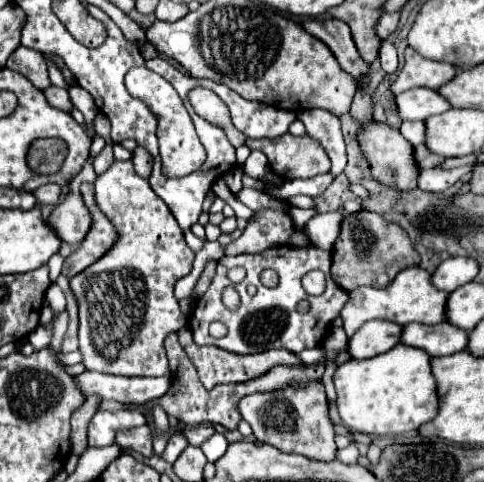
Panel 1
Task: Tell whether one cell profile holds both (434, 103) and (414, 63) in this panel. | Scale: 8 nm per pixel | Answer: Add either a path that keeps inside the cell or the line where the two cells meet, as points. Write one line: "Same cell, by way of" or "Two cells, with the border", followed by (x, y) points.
Two cells, with the border (396, 96), (399, 93), (402, 93), (403, 91), (408, 91), (409, 89), (414, 89), (415, 87), (428, 87), (431, 89), (439, 90)

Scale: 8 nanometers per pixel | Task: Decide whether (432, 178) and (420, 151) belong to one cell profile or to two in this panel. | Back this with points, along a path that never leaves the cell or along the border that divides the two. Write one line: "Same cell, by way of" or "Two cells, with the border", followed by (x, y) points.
Two cells, with the border (420, 171), (426, 171), (427, 169), (432, 169), (435, 167), (439, 168), (441, 166)

